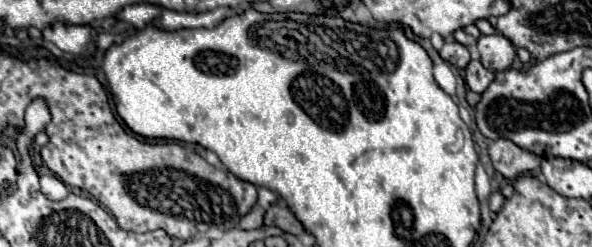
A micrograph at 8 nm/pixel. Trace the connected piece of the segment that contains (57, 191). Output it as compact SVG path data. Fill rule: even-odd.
M43 174L41 176L41 192L49 200L63 200L69 194L67 186L57 176L53 176L53 174Z

